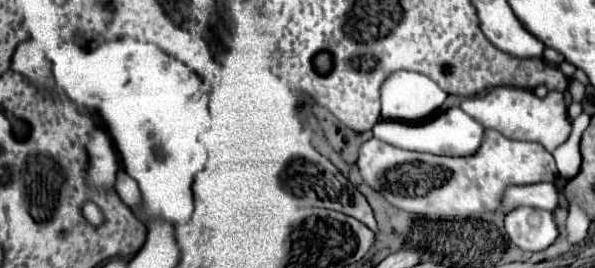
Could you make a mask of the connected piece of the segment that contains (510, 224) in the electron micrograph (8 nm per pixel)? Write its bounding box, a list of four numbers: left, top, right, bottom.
[504,208,558,250]

